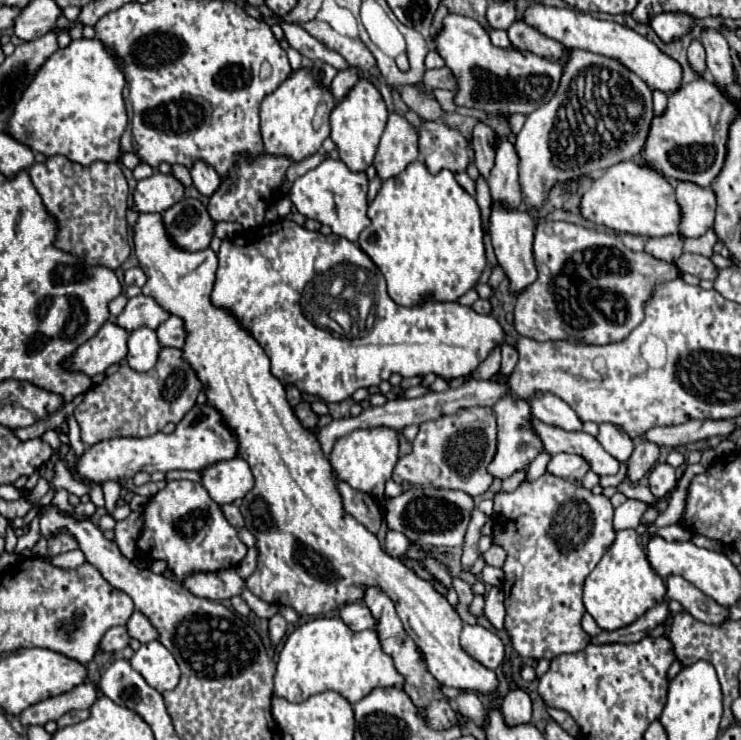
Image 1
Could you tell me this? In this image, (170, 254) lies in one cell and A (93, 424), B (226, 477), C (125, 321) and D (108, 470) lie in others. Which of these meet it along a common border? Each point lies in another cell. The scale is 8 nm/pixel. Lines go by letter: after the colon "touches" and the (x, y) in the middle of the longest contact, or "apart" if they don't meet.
A: touches (191, 368)
B: touches (251, 474)
C: touches (158, 304)
D: touches (225, 426)

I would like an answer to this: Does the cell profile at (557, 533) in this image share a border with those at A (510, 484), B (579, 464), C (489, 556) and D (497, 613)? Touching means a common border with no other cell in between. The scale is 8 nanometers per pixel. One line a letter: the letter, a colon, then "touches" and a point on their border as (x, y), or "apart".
A: touches (514, 490)
B: touches (559, 477)
C: touches (504, 549)
D: touches (504, 607)

